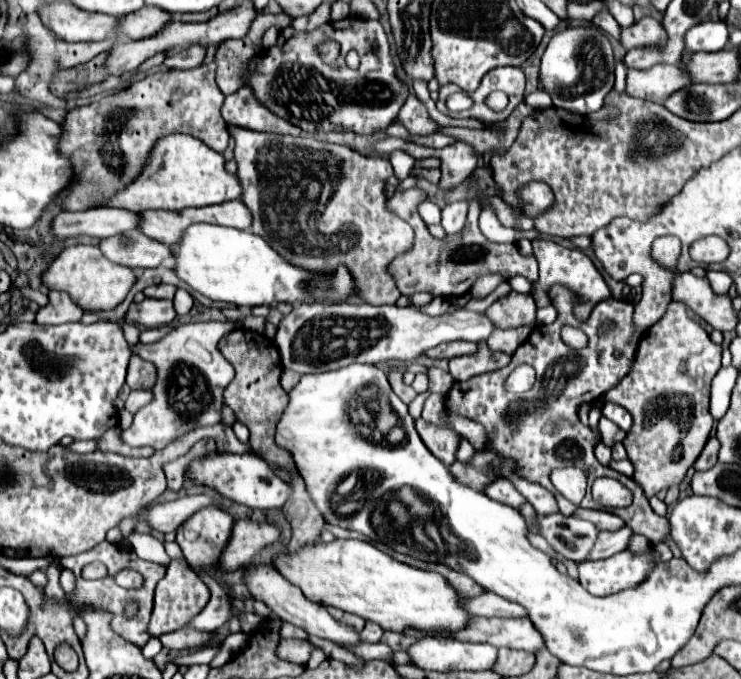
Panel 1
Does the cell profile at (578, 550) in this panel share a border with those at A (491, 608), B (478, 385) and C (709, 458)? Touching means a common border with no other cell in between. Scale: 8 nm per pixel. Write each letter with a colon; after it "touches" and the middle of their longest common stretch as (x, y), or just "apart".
A: apart
B: touches (565, 515)
C: apart

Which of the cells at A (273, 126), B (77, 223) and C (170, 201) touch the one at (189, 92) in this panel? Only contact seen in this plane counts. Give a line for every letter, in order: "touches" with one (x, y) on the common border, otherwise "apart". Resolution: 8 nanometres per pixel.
A: touches (220, 111)
B: touches (85, 209)
C: touches (156, 147)

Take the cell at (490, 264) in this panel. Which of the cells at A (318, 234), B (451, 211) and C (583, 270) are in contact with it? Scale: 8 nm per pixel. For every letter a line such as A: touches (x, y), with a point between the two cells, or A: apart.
A: touches (398, 256)
B: touches (464, 222)
C: touches (538, 268)

